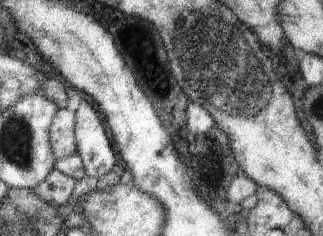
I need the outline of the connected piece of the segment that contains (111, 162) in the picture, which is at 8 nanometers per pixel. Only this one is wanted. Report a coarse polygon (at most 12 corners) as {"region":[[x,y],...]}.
{"region":[[88,102],[75,111],[75,142],[88,177],[116,169],[112,140]]}

